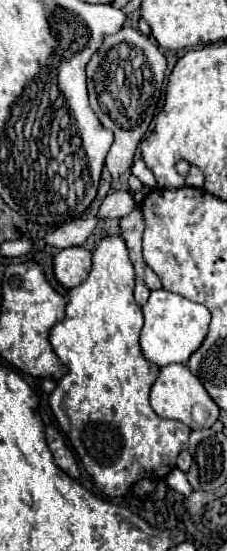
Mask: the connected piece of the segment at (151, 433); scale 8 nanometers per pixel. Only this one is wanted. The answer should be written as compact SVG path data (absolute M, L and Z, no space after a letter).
M119 235L101 239L93 251L93 269L87 281L69 291L67 315L49 335L53 351L69 369L51 393L49 405L61 431L67 435L77 457L93 477L95 487L107 497L125 497L125 493L141 479L163 479L175 467L179 451L187 449L191 435L191 429L185 423L161 419L149 405L149 391L159 375L159 367L141 355L139 333L143 327L143 313L133 299L133 287L135 271L125 241Z

